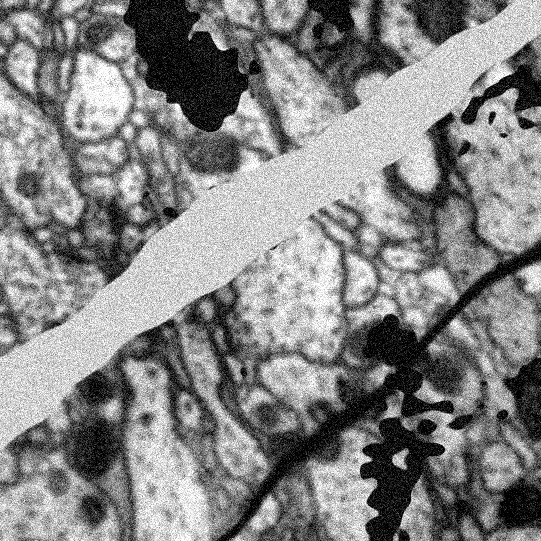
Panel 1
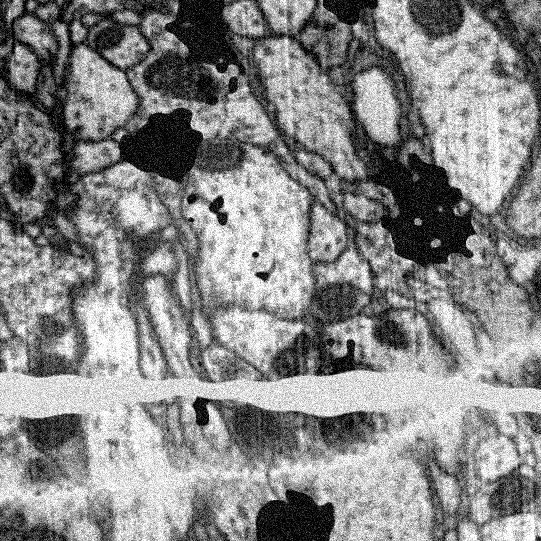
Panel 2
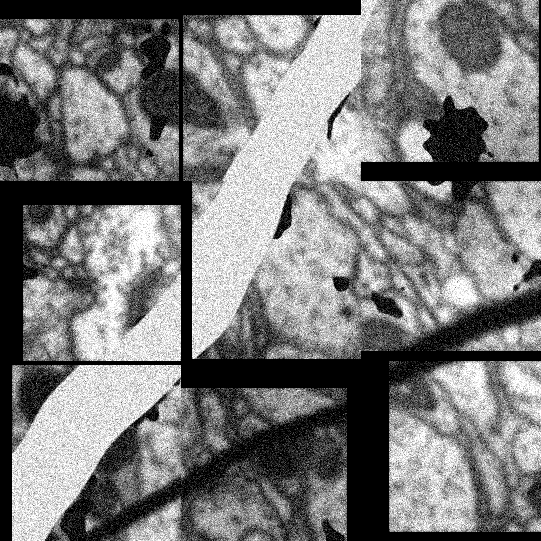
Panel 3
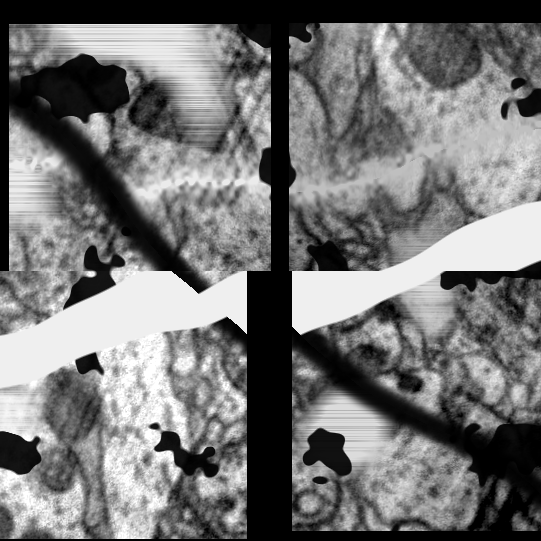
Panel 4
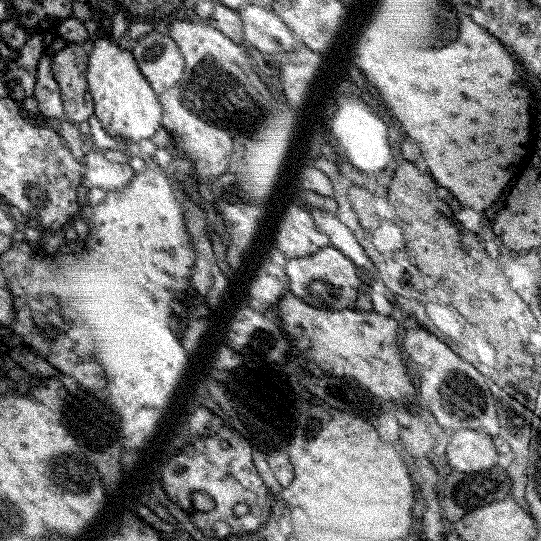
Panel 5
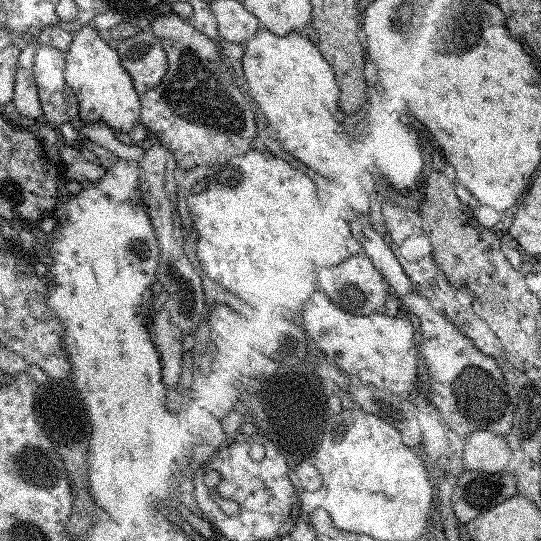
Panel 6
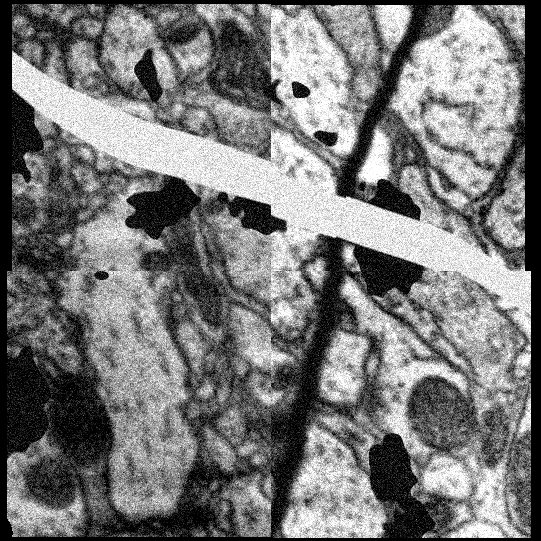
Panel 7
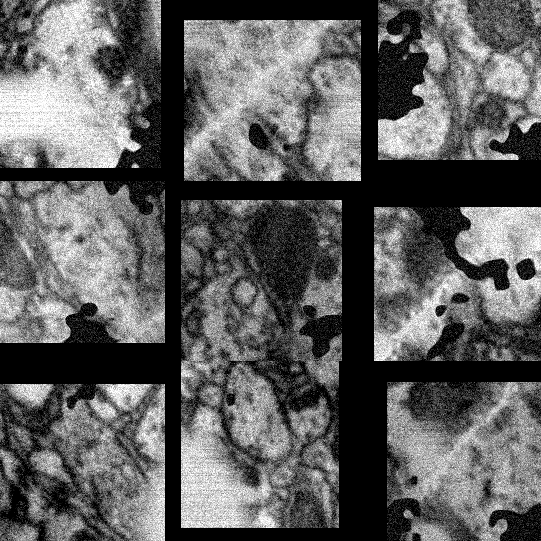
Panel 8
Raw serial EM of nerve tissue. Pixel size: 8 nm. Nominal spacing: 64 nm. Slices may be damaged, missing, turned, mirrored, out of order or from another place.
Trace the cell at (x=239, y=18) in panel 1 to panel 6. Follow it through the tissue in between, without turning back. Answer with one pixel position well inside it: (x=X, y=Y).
(x=237, y=23)

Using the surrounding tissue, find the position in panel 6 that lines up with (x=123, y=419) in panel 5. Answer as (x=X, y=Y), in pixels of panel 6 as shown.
(x=89, y=410)

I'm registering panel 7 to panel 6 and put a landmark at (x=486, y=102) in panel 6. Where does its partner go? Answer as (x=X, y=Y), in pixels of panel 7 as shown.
(x=458, y=81)

